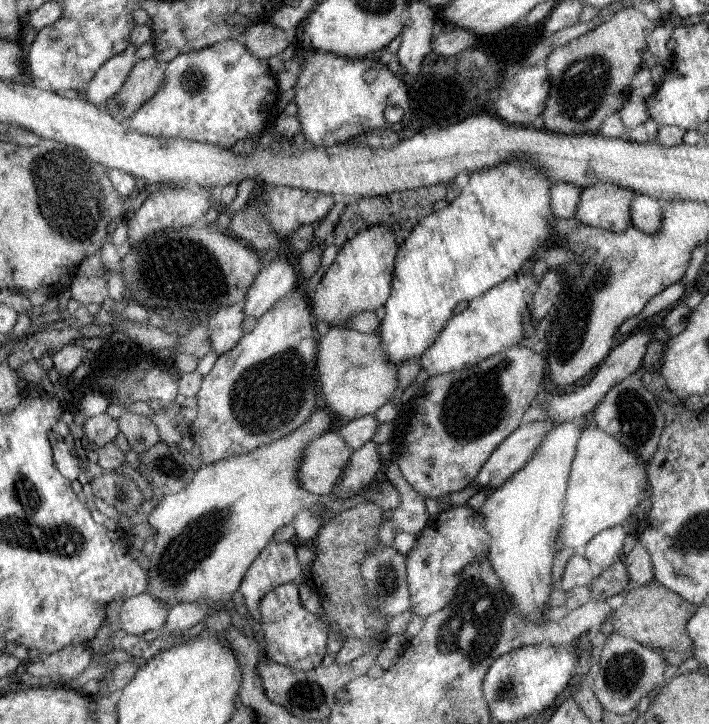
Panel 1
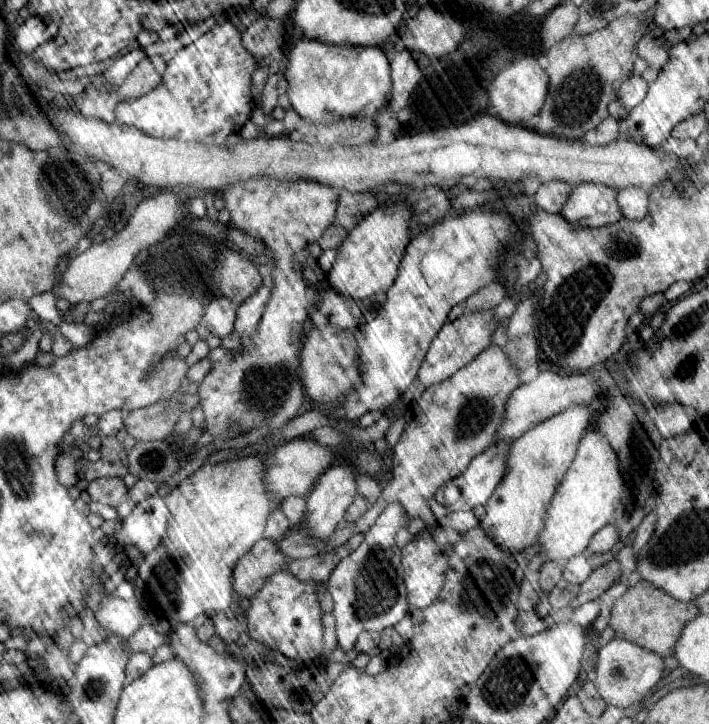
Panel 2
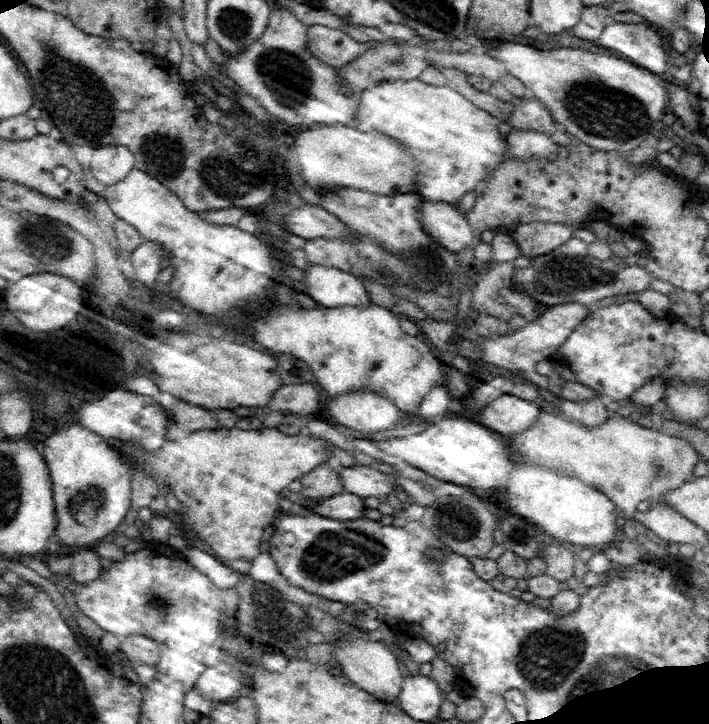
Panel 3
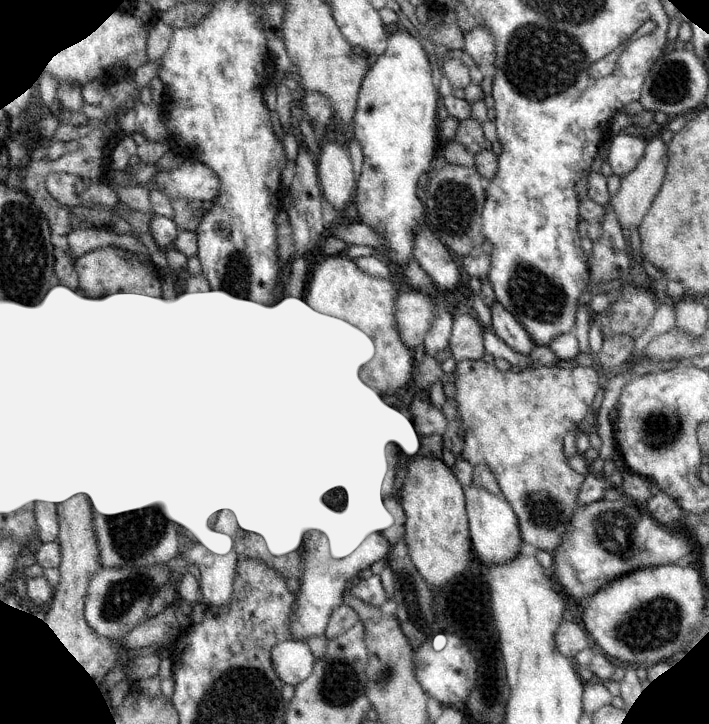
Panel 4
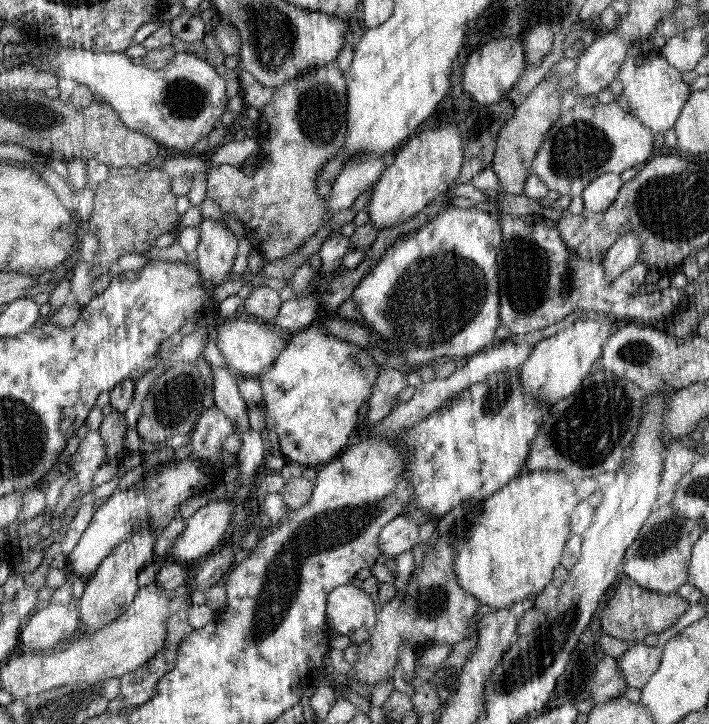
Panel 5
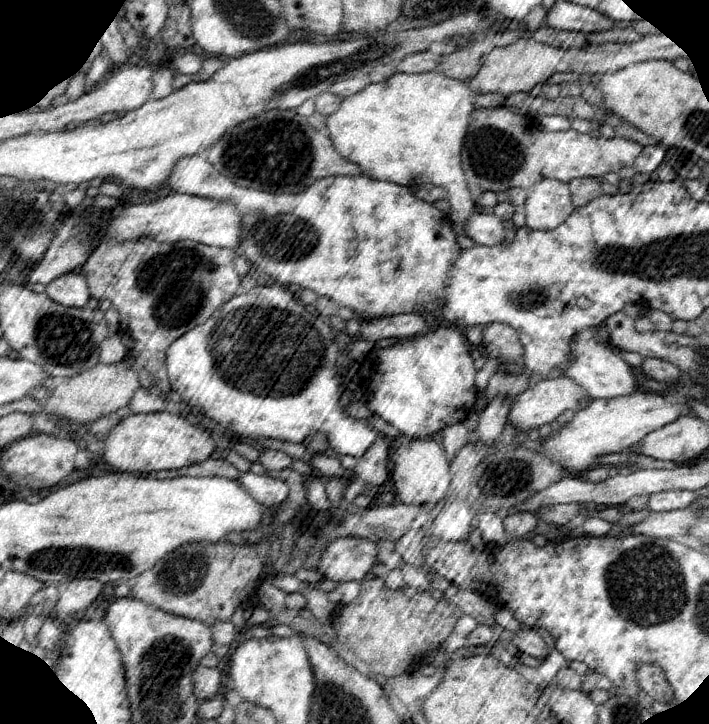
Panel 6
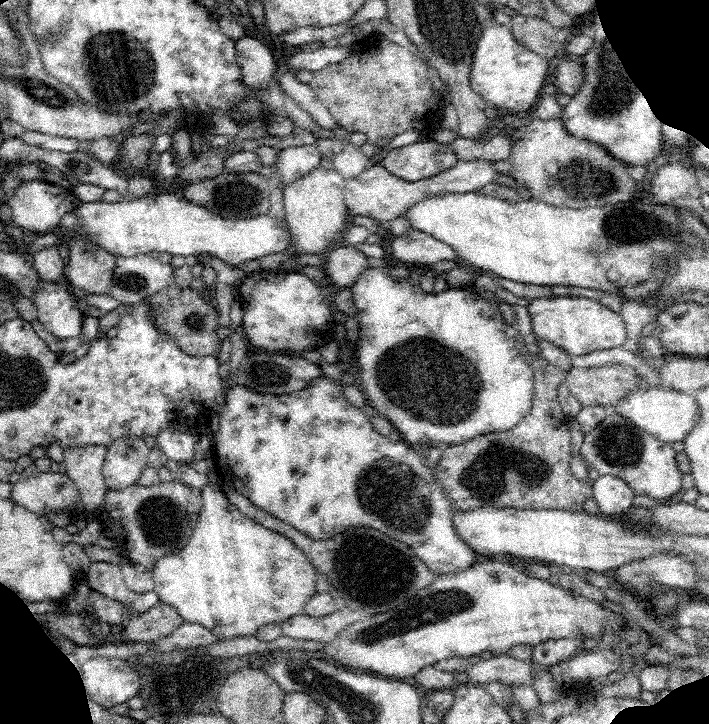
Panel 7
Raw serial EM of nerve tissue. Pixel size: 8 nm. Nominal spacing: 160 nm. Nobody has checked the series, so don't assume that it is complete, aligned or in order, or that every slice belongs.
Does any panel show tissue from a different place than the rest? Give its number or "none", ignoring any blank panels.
none

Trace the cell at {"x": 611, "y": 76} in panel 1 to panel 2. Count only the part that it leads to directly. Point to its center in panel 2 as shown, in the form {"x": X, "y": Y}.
{"x": 585, "y": 72}

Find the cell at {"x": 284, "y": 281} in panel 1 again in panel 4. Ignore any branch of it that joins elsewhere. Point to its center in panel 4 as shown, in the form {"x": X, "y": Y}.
{"x": 430, "y": 254}

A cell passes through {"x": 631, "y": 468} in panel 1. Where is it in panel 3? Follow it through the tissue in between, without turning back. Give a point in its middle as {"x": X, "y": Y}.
{"x": 456, "y": 144}

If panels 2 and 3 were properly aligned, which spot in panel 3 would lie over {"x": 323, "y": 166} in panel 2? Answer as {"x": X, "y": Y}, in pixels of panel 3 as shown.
{"x": 179, "y": 456}

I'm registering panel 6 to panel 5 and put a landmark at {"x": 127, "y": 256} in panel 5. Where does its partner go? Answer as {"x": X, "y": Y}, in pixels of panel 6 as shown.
{"x": 425, "y": 603}

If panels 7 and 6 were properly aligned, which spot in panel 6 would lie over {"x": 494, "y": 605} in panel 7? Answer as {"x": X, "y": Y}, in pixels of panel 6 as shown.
{"x": 164, "y": 158}

